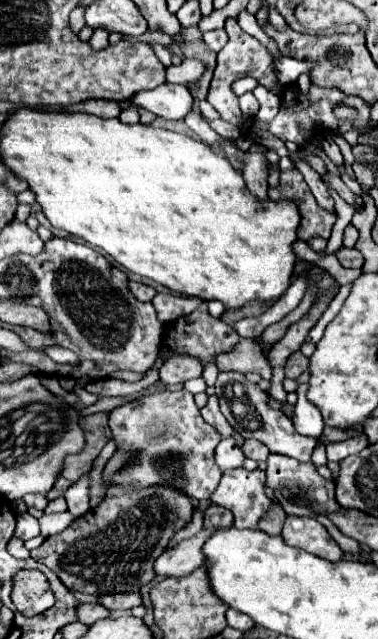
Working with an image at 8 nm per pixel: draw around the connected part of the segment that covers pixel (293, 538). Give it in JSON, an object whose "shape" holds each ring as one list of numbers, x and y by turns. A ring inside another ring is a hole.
{"shape":[[287,516,281,538,287,546,307,550,319,558,337,562,343,558,341,548,337,542,329,536,329,532,313,518,299,518,299,516]]}

